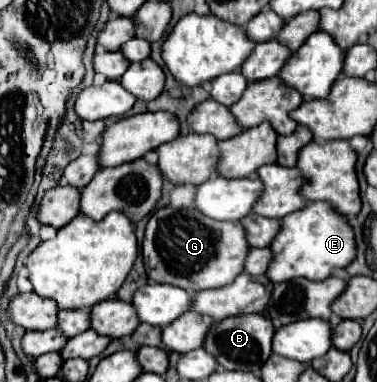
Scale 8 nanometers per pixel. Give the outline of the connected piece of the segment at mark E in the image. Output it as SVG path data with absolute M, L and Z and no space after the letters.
M313 201L305 209L281 219L281 231L269 247L273 251L273 261L265 275L271 283L289 281L293 277L325 279L333 273L333 269L345 269L357 257L355 233L351 225L345 215L337 213L337 209L327 201Z

